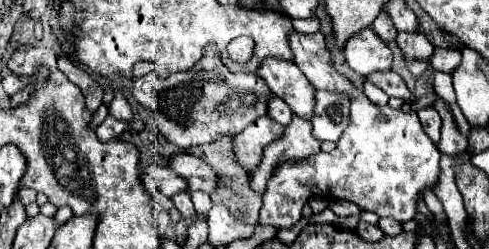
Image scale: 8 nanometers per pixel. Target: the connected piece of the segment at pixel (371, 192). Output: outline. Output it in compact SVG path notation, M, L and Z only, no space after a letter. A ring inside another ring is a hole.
M292 31L288 35L288 43L294 53L294 63L316 89L340 87L340 91L352 95L350 125L344 129L334 151L320 151L306 159L288 159L278 163L264 191L264 205L260 209L258 225L290 229L302 219L302 207L312 195L320 195L324 199L346 199L380 217L392 217L400 223L410 221L416 213L416 201L420 193L426 187L434 187L440 171L438 147L422 131L418 115L396 111L388 105L374 105L362 91L358 91L332 67L324 35Z

